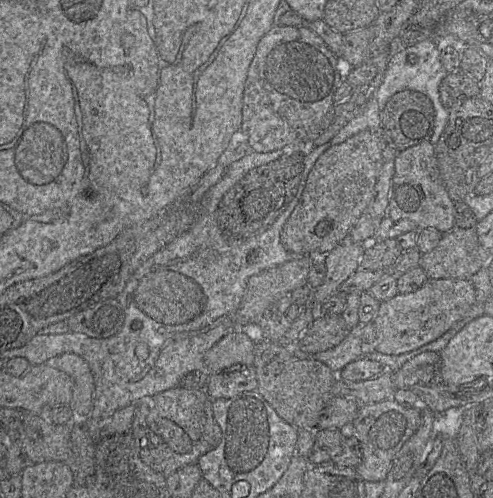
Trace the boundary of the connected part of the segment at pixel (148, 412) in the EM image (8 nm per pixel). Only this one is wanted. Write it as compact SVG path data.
M175 387L151 397L144 397L135 405L130 435L143 463L167 477L178 469L197 463L204 454L221 442L222 433L212 412L212 399L205 390Z

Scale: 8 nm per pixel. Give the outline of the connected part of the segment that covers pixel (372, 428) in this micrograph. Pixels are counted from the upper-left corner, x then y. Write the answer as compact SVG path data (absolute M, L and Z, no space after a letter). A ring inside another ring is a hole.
M392 398L374 404L360 405L349 432L357 437L361 445L362 460L354 469L364 482L385 480L393 456L418 429L421 408L406 409Z

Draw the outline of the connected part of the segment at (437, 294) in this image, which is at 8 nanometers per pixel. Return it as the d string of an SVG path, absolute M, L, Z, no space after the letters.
M428 279L415 292L398 293L380 302L378 313L370 322L376 332L375 351L397 356L435 341L467 314L475 300L475 288L470 280Z

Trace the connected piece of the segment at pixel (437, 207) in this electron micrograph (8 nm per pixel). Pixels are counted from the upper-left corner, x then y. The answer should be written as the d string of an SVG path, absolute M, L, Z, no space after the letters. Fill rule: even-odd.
M424 141L399 151L394 159L395 172L391 182L387 216L393 220L411 220L419 228L435 228L447 233L455 228L455 202L441 179L435 145Z

